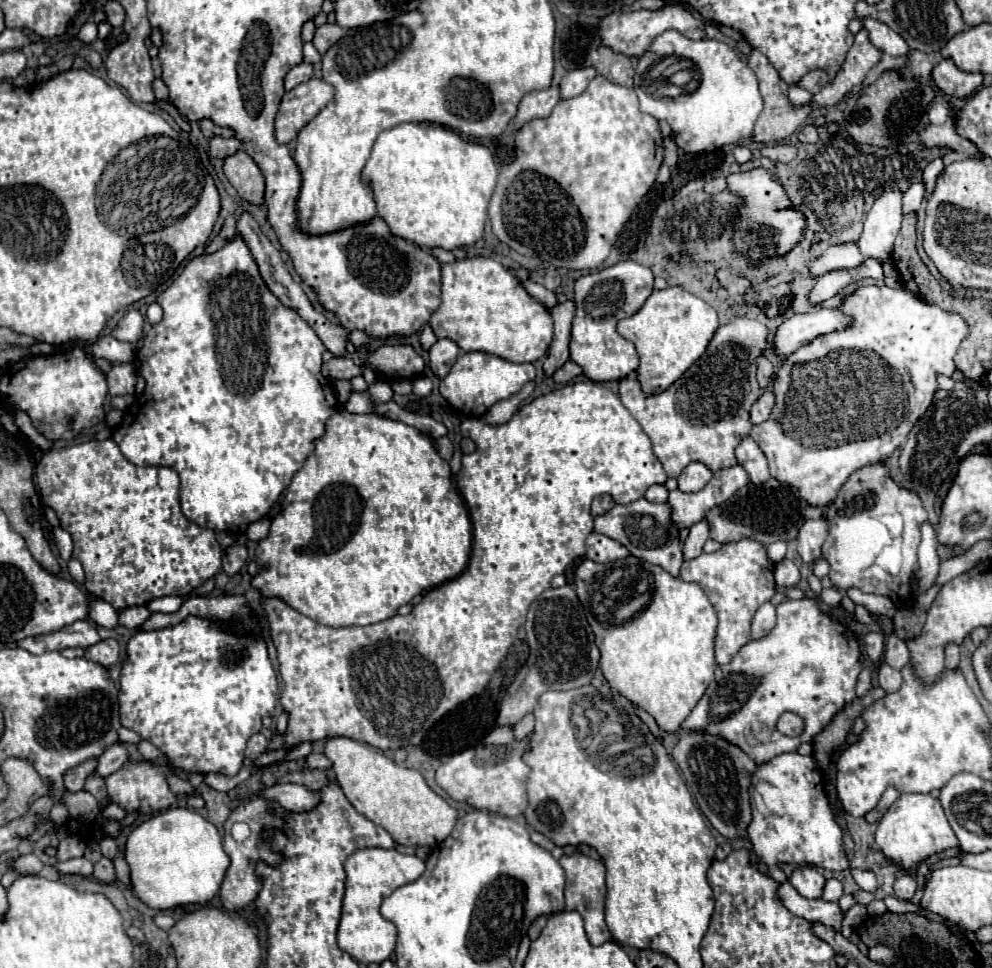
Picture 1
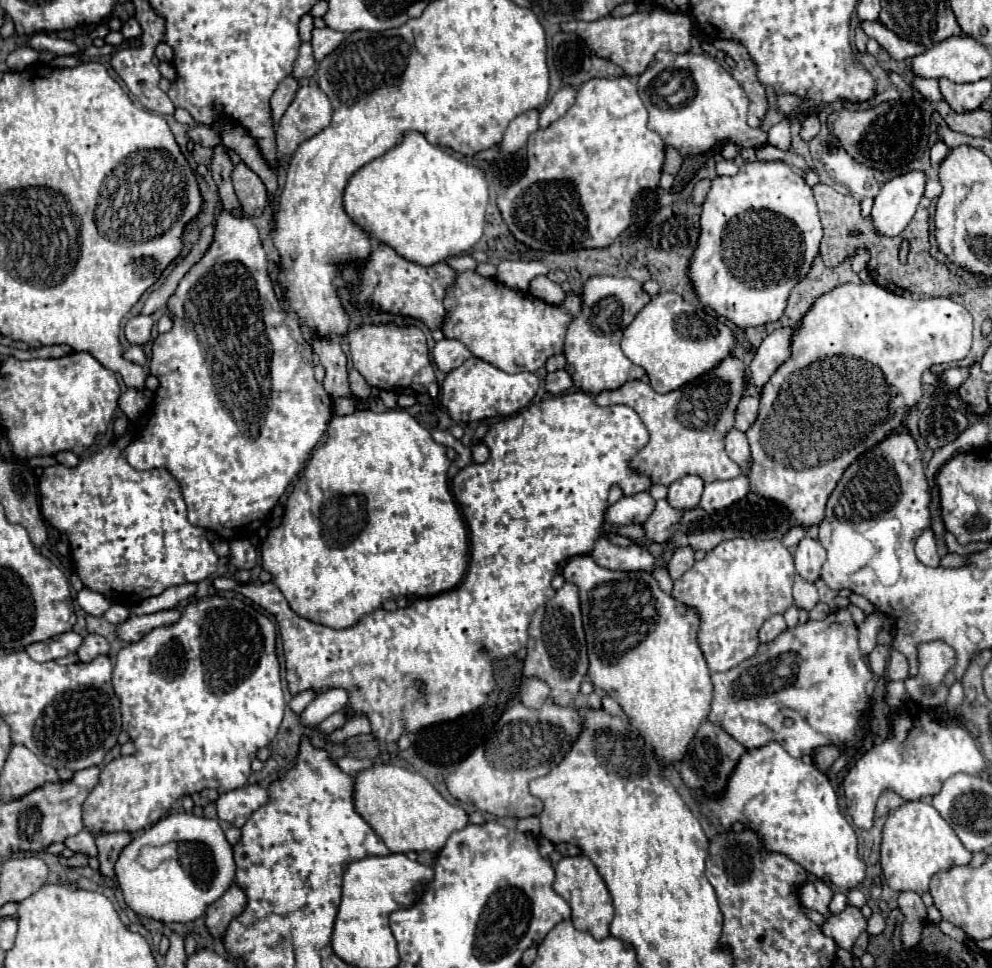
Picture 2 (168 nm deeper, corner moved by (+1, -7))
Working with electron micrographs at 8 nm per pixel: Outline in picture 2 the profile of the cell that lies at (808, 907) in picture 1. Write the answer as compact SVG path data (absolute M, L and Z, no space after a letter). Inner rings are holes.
M847 907L839 915L827 917L827 923L821 927L825 935L835 939L835 943L847 951L851 951L855 939L867 929L867 919L861 915L857 907Z

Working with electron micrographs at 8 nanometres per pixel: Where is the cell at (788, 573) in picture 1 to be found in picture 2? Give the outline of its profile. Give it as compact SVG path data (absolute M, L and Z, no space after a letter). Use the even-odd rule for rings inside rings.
M795 575L795 585L793 585L793 603L795 603L795 607L811 611L817 602L817 587L813 583L803 581L799 575Z

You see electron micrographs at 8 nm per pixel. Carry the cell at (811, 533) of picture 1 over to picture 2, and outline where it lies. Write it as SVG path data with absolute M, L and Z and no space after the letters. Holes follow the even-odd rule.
M803 537L795 551L795 571L809 583L819 581L819 571L825 561L825 549L817 539Z

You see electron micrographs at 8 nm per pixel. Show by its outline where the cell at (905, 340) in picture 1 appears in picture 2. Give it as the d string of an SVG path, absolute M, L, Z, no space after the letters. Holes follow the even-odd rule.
M845 283L845 285L831 289L829 293L823 293L821 297L817 297L817 301L813 303L813 309L809 309L809 313L805 313L801 323L795 327L789 361L781 363L777 367L777 371L773 373L773 377L763 385L761 399L759 399L761 401L759 417L747 431L747 439L751 445L751 465L747 471L749 483L755 487L757 493L761 493L761 497L773 499L779 505L785 505L785 509L789 509L789 515L797 521L797 525L801 525L805 529L811 525L819 525L825 517L825 503L827 503L831 491L835 489L837 481L841 479L843 471L861 453L865 453L867 449L871 449L873 445L877 445L879 441L883 441L885 437L889 437L891 433L895 433L901 427L903 413L911 411L921 397L921 375L931 365L959 361L959 359L967 357L967 353L971 349L971 333L973 333L973 319L971 319L969 311L961 303L957 303L949 297L931 297L931 299L921 299L921 301L919 299L905 299L905 297L899 297L875 283L859 283L859 285Z

